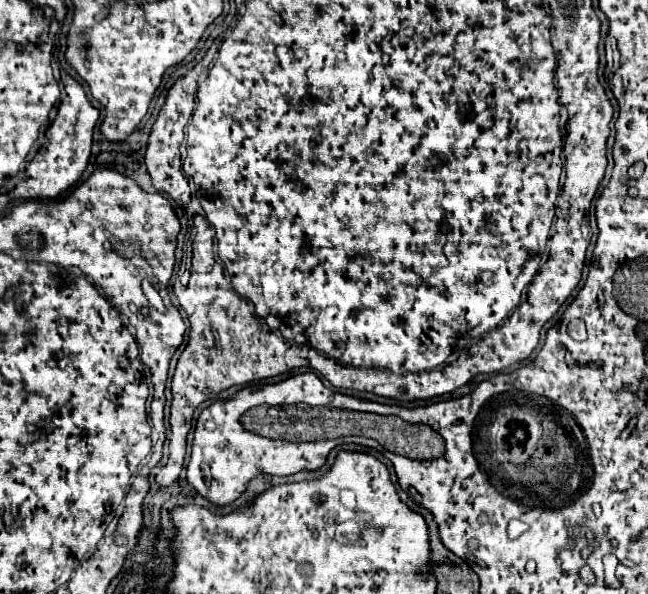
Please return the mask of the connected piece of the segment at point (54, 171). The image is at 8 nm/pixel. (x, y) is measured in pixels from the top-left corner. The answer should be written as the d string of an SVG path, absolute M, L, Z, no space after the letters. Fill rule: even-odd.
M62 72L61 81L65 85L65 95L63 95L63 101L59 103L59 113L51 123L51 129L47 129L47 141L35 157L35 167L27 167L27 181L23 181L23 185L17 185L9 193L11 197L55 199L61 193L65 193L69 187L73 187L89 165L93 129L99 119L99 109L89 103L85 89L69 73Z

